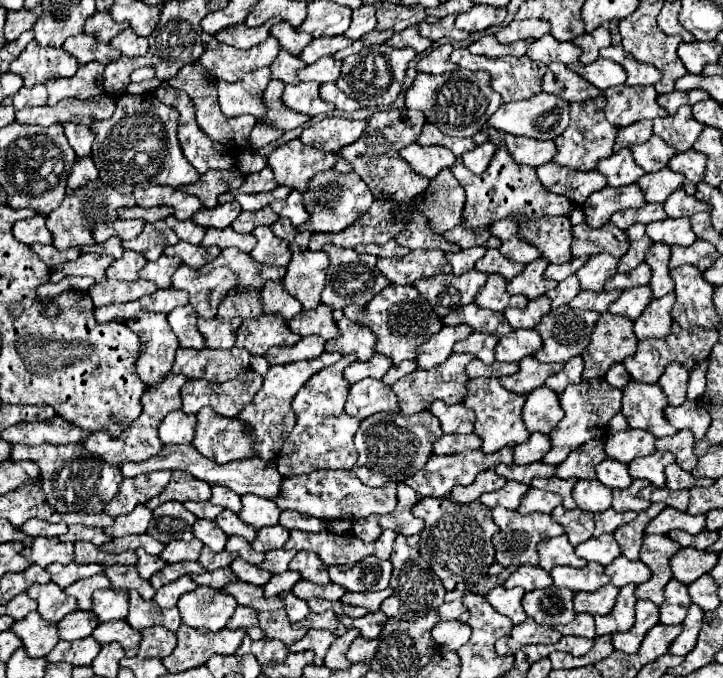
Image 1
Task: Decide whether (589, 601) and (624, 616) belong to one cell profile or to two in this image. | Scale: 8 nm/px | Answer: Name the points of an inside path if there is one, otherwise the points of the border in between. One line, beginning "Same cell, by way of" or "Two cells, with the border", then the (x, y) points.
Two cells, with the border (594, 617), (597, 615), (608, 614), (608, 612), (610, 612), (610, 610), (614, 608), (619, 594), (619, 589)

